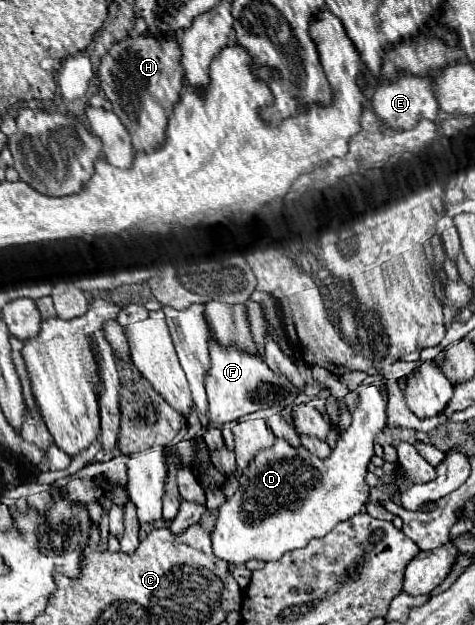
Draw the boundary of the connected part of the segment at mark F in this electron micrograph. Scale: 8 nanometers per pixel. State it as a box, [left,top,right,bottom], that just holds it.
[206,341,298,423]

